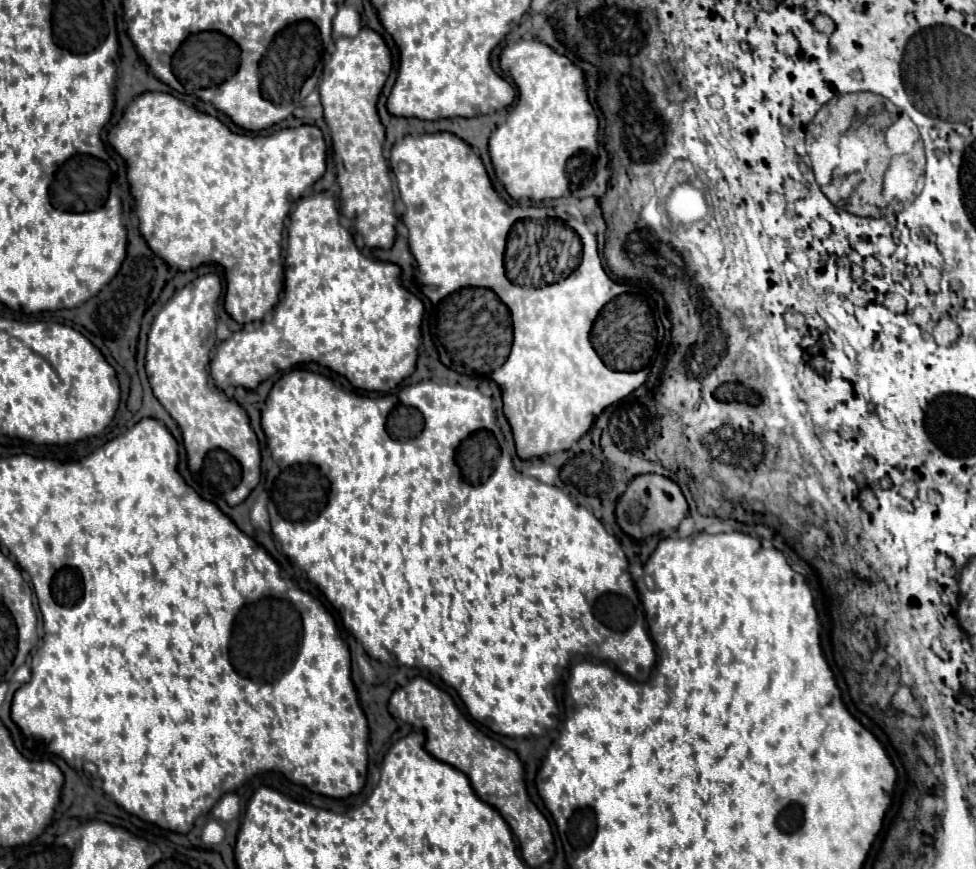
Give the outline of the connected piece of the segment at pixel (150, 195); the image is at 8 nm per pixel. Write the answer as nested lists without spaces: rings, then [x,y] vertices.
[[[144,92],[138,98],[130,102],[126,108],[122,120],[118,126],[114,126],[108,134],[110,144],[116,148],[116,152],[126,160],[128,164],[128,182],[132,188],[132,196],[136,200],[136,212],[140,218],[140,234],[162,260],[166,260],[168,266],[178,266],[180,270],[198,268],[200,264],[216,262],[224,266],[226,270],[226,312],[240,324],[260,322],[268,310],[272,310],[278,304],[278,296],[284,288],[284,270],[282,270],[282,232],[284,232],[284,218],[290,214],[290,208],[296,198],[304,194],[322,174],[326,172],[326,142],[318,126],[300,126],[300,128],[286,128],[274,134],[265,136],[252,136],[252,134],[236,134],[232,132],[224,122],[220,122],[216,116],[210,116],[206,112],[196,110],[194,106],[188,106],[186,102],[178,100],[172,94],[166,92]]]

